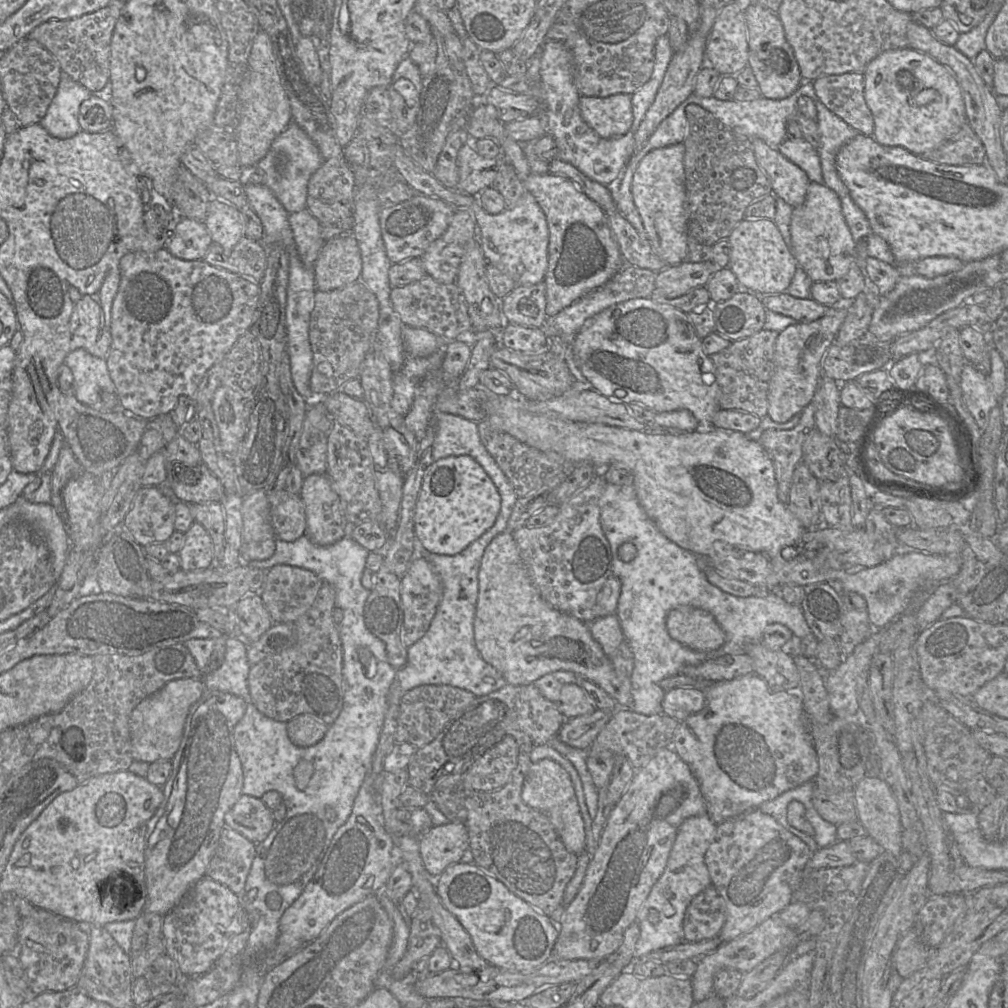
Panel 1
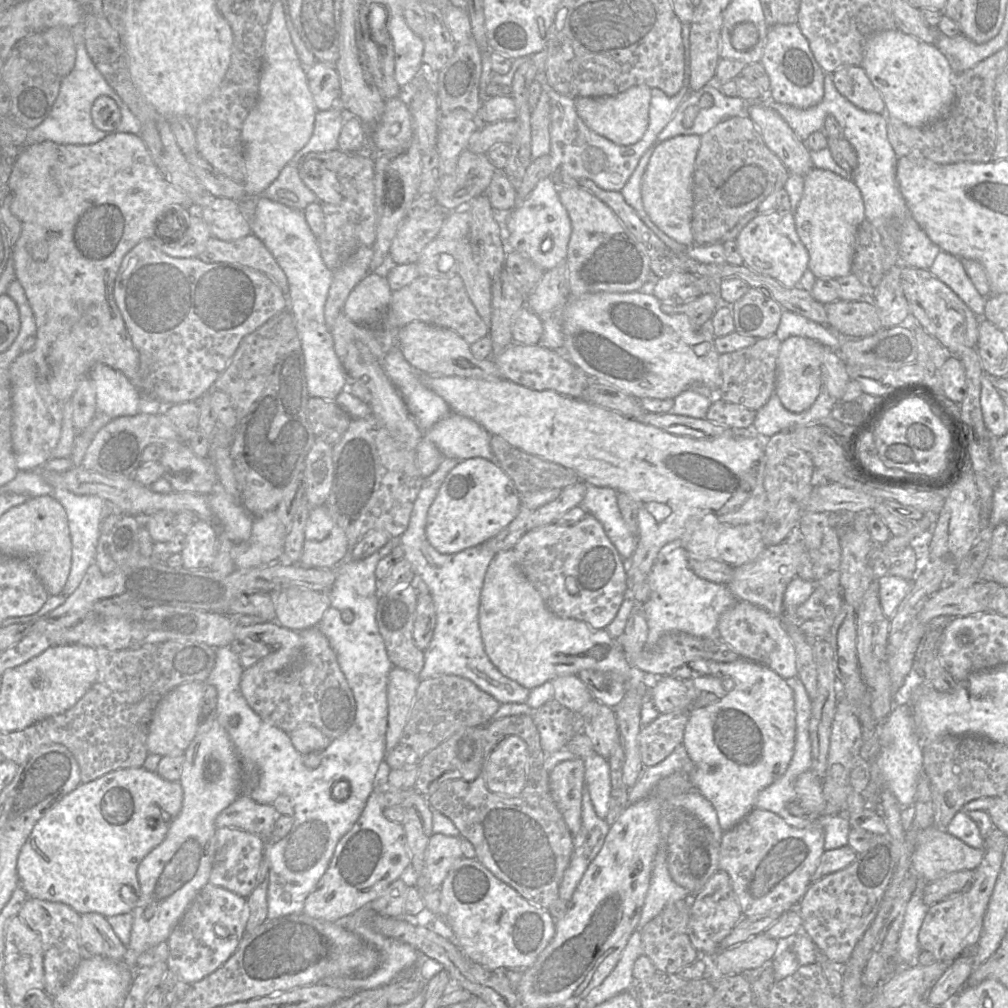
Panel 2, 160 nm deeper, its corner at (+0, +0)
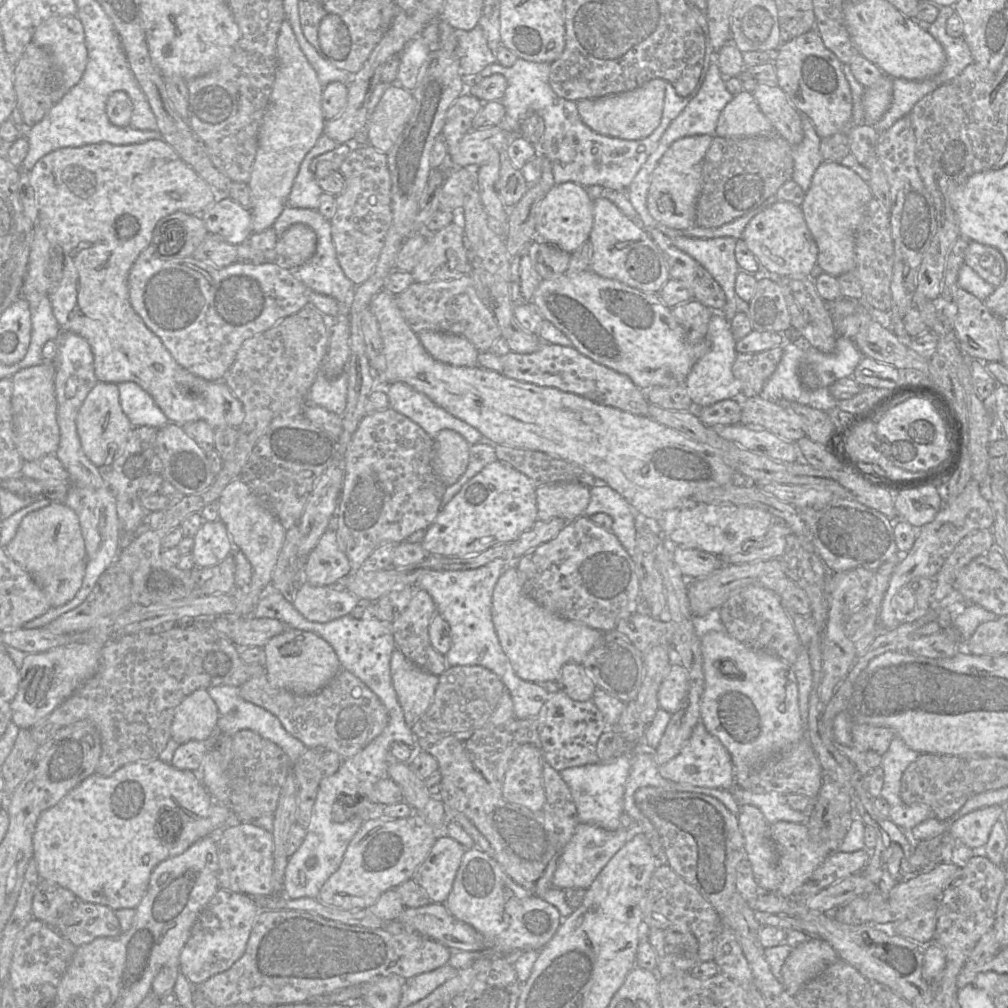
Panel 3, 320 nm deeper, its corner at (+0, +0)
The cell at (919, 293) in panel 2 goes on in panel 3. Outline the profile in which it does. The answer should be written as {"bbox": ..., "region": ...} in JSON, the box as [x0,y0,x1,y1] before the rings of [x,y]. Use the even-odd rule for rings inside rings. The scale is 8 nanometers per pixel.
{"bbox":[951,288,1004,363],"region":[[[958,288],[954,294],[957,314],[952,322],[951,329],[961,351],[970,359],[983,363],[1001,361],[1000,341],[1004,337],[1002,318],[993,314],[984,301],[973,294]]]}

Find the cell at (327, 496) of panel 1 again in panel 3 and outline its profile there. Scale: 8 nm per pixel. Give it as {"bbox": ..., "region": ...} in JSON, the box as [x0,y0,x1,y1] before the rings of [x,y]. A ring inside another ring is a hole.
{"bbox":[305,529,350,586],"region":[[[327,529],[305,559],[305,582],[313,586],[333,586],[350,573],[349,560],[340,549],[337,534]]]}

